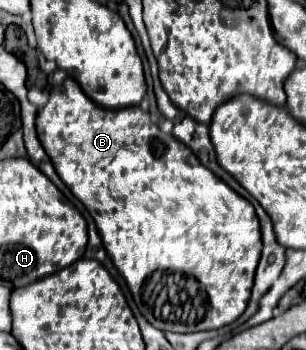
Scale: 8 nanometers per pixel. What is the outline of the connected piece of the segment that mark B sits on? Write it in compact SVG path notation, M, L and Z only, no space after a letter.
M66 77L60 87L54 87L50 91L48 103L38 111L38 115L36 115L36 131L38 131L38 139L40 139L42 147L44 147L44 151L48 153L48 157L50 157L56 173L60 175L60 179L74 193L74 197L84 203L88 213L94 217L96 227L98 227L100 237L102 237L102 243L104 243L110 259L114 261L116 269L126 279L126 283L130 287L130 293L132 293L140 313L156 329L174 331L174 333L194 333L194 331L218 329L218 327L230 325L232 321L236 321L244 313L244 309L248 305L248 299L250 299L254 271L256 271L256 265L260 261L260 251L262 251L262 245L260 245L260 223L258 223L258 217L254 213L254 207L250 205L250 201L246 201L236 191L232 191L222 179L218 179L210 169L206 169L182 141L176 141L172 135L162 133L158 129L158 125L152 123L148 111L142 111L138 105L136 107L124 107L124 109L102 109L102 105L96 105L80 89L80 85L72 77Z

